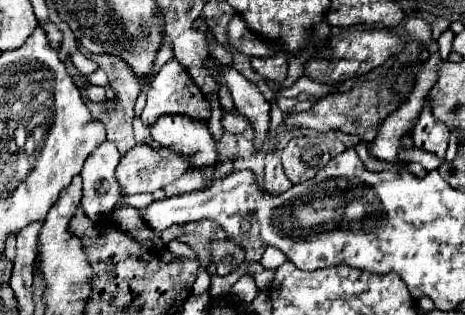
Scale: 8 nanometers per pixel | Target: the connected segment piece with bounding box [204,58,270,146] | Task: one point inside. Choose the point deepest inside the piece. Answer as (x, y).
(248, 99)

